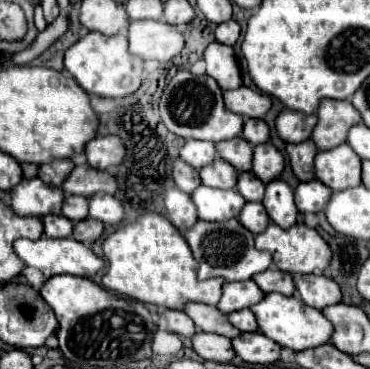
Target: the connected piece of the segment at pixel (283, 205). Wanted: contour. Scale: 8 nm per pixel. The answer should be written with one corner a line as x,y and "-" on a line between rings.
273,180
267,184
263,206
267,208
269,218
281,228
291,228
297,222
299,210
293,200
293,188
283,180

